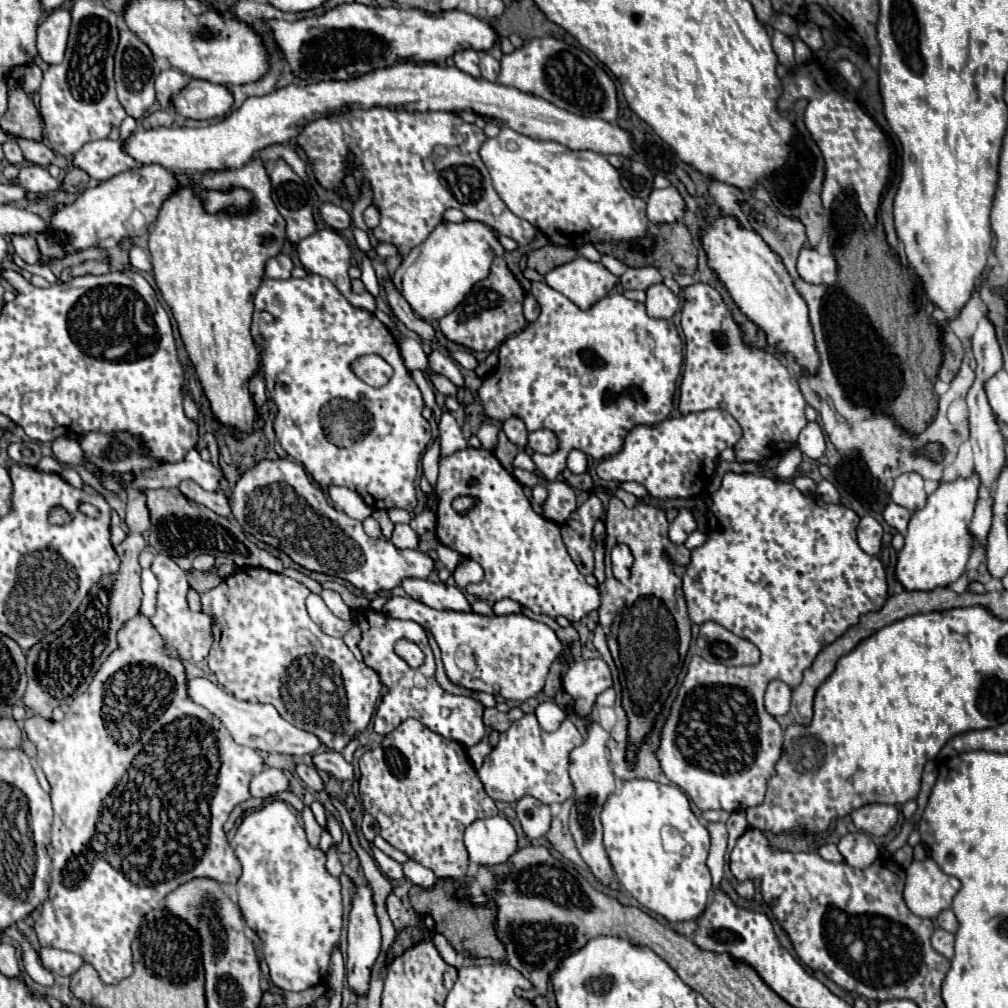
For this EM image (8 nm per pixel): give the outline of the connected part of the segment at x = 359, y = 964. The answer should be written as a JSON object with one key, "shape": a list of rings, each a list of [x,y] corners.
{"shape":[[[361,881],[357,885],[353,905],[349,911],[349,923],[347,923],[347,983],[349,989],[359,997],[365,999],[367,989],[369,989],[369,977],[375,959],[381,953],[381,931],[379,931],[379,919],[375,913],[375,903],[373,903],[373,889],[369,887],[367,881]]]}

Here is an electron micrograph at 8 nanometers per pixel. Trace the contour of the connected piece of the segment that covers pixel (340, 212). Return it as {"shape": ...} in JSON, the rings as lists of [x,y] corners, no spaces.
{"shape":[[[333,203],[321,205],[321,217],[335,231],[341,231],[341,229],[351,227],[351,215],[345,209],[341,209],[341,207],[333,205]]]}

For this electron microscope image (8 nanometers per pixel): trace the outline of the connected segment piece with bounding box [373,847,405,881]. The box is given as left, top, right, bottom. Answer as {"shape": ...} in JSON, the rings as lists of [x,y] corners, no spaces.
{"shape":[[[373,847],[373,857],[375,857],[375,861],[377,861],[377,865],[379,865],[381,873],[383,873],[383,875],[387,875],[389,879],[399,881],[399,879],[403,879],[403,877],[405,877],[405,875],[403,875],[403,869],[401,869],[401,863],[393,861],[391,857],[387,857],[387,855],[385,855],[383,851],[379,851],[377,847]]]}

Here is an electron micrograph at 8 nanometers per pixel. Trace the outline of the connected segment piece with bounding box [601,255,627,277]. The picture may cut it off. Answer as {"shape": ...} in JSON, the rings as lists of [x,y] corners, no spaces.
{"shape":[[[603,255],[603,259],[601,259],[601,263],[611,271],[611,273],[615,273],[617,277],[621,277],[625,271],[627,271],[627,267],[621,263],[621,261],[617,261],[617,259],[613,259],[611,255]]]}

